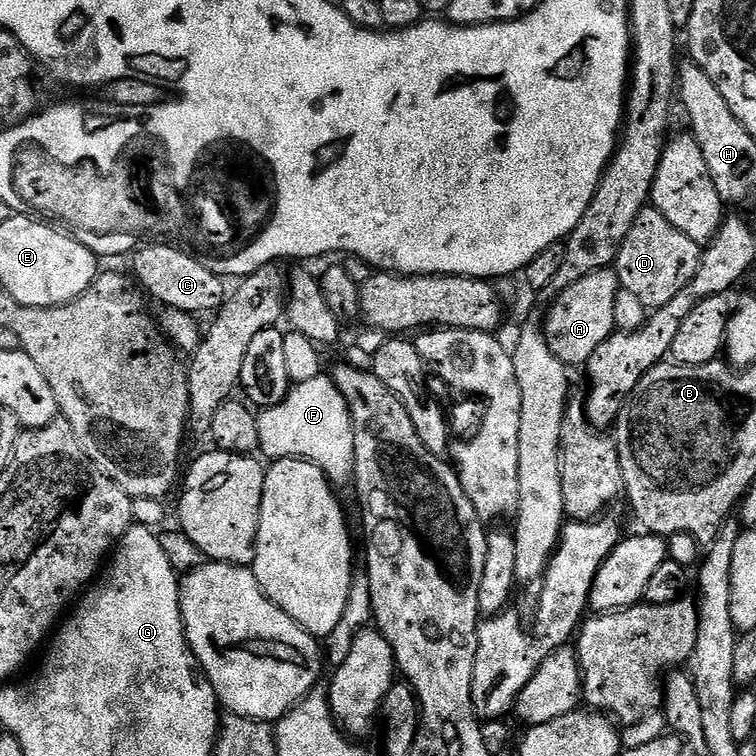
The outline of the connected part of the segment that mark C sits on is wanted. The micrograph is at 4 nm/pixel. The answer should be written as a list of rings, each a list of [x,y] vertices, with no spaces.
[[[167,242],[145,243],[143,247],[131,253],[130,260],[132,260],[133,272],[131,275],[135,283],[149,297],[152,295],[164,308],[173,308],[189,314],[201,314],[200,312],[212,314],[224,302],[225,281],[210,270],[206,270],[206,266],[202,266],[202,262],[198,262],[196,257],[179,252],[177,248],[170,247]]]

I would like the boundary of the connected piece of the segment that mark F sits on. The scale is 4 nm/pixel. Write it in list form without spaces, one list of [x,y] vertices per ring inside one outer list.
[[[321,374],[318,378],[310,378],[310,382],[292,384],[288,397],[276,408],[263,409],[256,421],[261,457],[268,456],[269,461],[308,460],[324,471],[324,476],[336,490],[353,483],[356,455],[352,415],[331,375]]]

